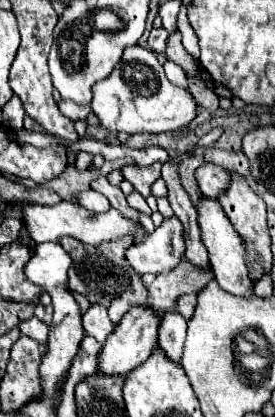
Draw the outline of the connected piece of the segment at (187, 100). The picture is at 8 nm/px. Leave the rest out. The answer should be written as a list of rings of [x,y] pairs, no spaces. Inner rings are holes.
[[[140,45],[126,47],[122,63],[114,67],[108,79],[94,83],[92,111],[98,115],[100,123],[110,131],[124,133],[166,133],[186,127],[198,113],[198,105],[192,93],[184,87],[172,85],[162,65],[156,59],[156,53]]]

